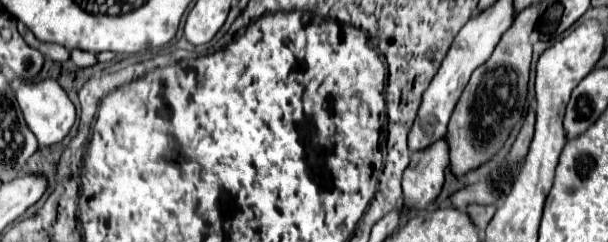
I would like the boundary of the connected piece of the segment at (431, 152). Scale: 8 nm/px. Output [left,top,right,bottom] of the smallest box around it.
[404,139,450,209]

